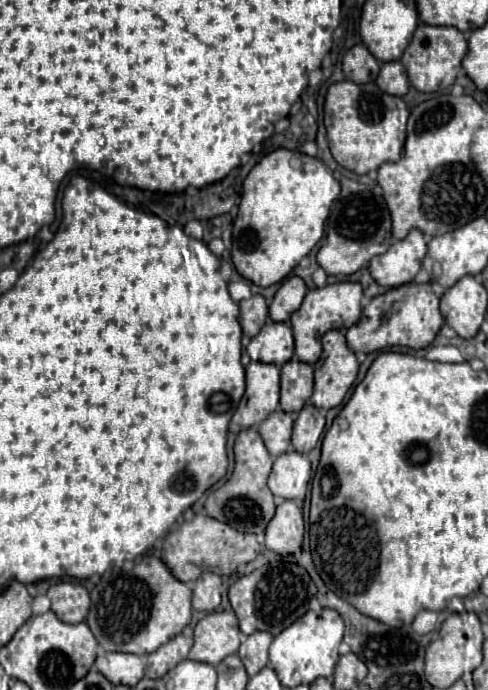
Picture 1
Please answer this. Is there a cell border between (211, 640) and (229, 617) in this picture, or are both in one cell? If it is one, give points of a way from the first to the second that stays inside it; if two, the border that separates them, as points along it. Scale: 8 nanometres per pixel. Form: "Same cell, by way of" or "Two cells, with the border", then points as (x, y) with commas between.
Same cell, by way of (225, 631)

